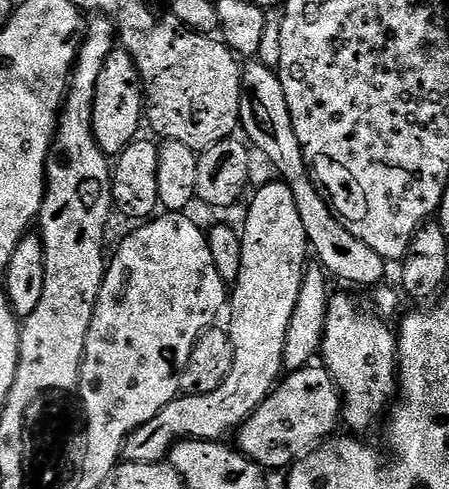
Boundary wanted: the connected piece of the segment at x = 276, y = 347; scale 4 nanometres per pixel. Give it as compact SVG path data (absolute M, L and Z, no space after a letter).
M284 182L265 184L253 196L249 204L249 213L245 216L245 228L240 229L243 246L243 266L239 278L231 288L231 312L233 321L227 324L227 331L233 340L233 365L231 374L211 394L198 396L182 395L171 401L151 422L139 426L125 439L123 456L131 464L156 464L164 461L170 449L179 439L220 441L225 435L241 427L243 421L255 410L277 387L283 376L285 359L283 350L287 342L287 326L291 326L291 314L295 314L295 302L299 302L299 286L303 286L305 269L311 260L311 247L299 209L295 206L295 197Z

